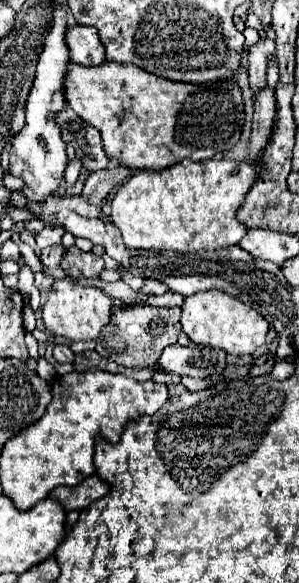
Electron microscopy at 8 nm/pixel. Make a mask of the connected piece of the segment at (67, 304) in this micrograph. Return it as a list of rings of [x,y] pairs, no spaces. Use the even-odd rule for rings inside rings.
[[[68,278],[54,282],[48,292],[48,300],[42,306],[42,320],[46,330],[54,336],[62,336],[68,340],[94,340],[100,330],[110,322],[112,314],[112,298],[94,286],[76,286]]]

